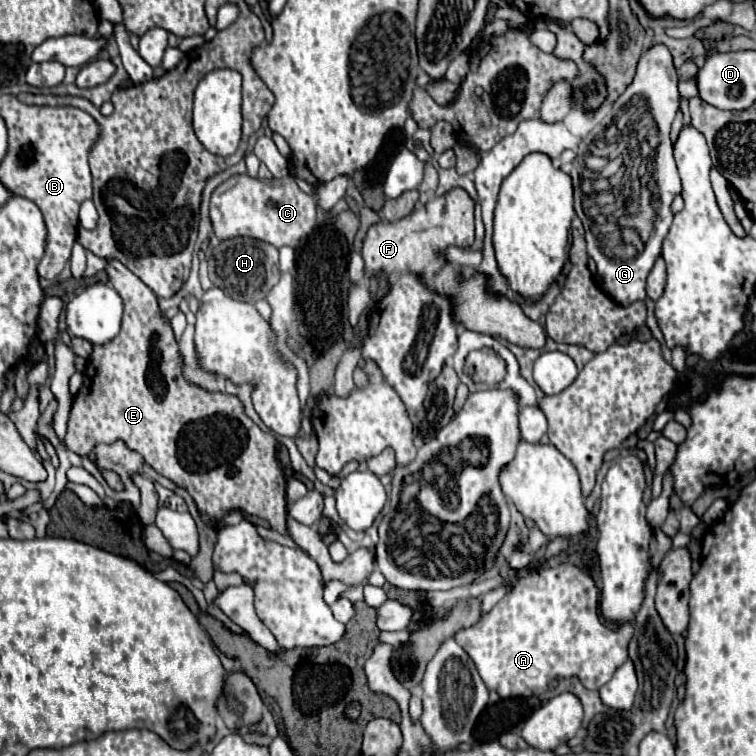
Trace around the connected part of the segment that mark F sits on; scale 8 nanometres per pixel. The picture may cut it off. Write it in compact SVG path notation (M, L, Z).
M451 188L443 196L429 200L417 212L411 212L399 222L381 222L381 224L371 226L363 244L363 260L365 260L367 276L379 274L379 272L423 274L429 288L449 294L453 298L453 304L457 306L455 310L457 320L463 322L465 328L501 336L523 348L543 348L545 344L543 326L539 322L529 320L523 314L519 304L509 302L507 298L493 298L485 290L485 278L481 278L479 274L475 274L473 278L461 278L459 268L439 258L437 252L441 248L447 248L447 246L469 248L473 244L475 240L473 210L475 210L475 200L463 188Z

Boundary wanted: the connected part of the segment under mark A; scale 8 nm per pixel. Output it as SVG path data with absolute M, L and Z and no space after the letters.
M559 564L555 568L539 568L533 574L521 578L475 626L459 630L455 634L457 644L471 656L479 676L489 690L497 690L501 698L539 696L547 690L553 678L577 676L587 690L599 690L613 672L627 660L627 646L633 638L633 624L627 622L621 628L607 628L599 618L597 586L589 574L575 566Z

